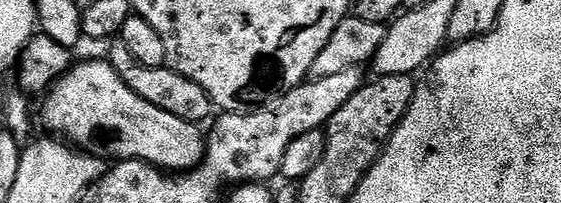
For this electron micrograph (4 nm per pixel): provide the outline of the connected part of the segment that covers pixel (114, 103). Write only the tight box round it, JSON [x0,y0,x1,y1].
[41,60,206,172]

